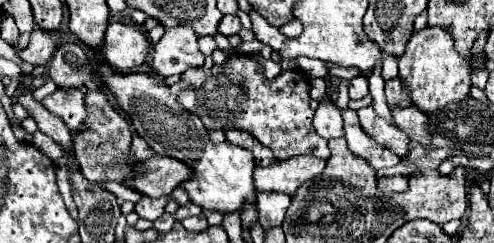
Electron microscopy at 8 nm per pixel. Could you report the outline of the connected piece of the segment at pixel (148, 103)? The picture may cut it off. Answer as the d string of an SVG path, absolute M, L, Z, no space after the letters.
M107 63L99 65L97 71L99 79L111 89L119 107L129 115L135 133L147 141L147 145L161 157L173 157L193 169L191 177L181 183L187 191L189 199L199 205L201 209L213 209L221 213L241 211L243 203L253 203L255 187L253 187L253 155L229 141L211 143L209 131L203 121L185 111L183 105L177 101L179 93L191 89L189 83L181 81L177 85L167 85L165 79L159 75L143 73L143 77L127 77L123 73L113 71Z

